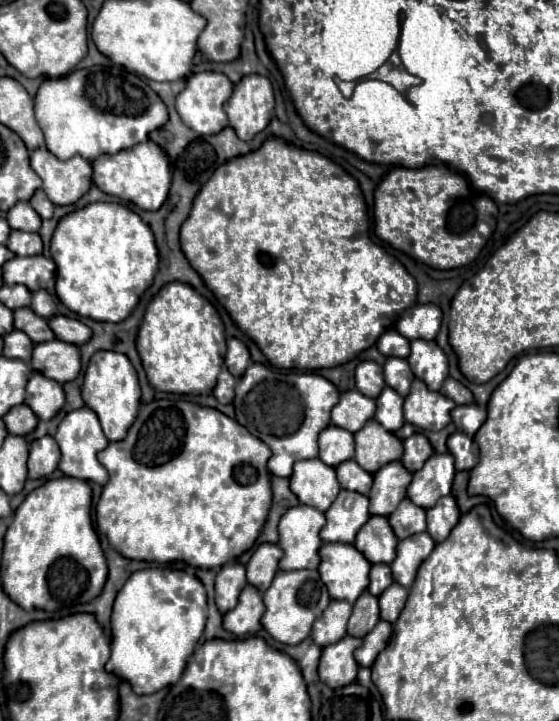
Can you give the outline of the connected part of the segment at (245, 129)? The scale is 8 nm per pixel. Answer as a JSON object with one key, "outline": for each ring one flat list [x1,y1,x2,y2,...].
{"outline":[[250,74,242,78,228,102,224,104,230,126,236,130,238,138,252,140,258,132,266,128,274,110,274,90,266,76]]}

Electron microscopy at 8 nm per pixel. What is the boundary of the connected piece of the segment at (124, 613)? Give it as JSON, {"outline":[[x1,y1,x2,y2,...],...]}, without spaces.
{"outline":[[146,568,134,572,116,596,112,612,112,656,106,662,106,670,114,672,122,680,130,682,136,694,154,694,160,688,176,684,184,672,184,666,194,652,206,624,206,590,204,584,182,570,170,568]]}

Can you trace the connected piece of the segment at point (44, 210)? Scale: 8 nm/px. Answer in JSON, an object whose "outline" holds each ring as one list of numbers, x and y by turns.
{"outline":[[36,190,36,194,30,198,30,204,32,204,32,208,42,216,42,218,52,218,52,212,54,212,54,204,52,202,48,202,48,198,46,198,46,194,44,194,44,190]]}

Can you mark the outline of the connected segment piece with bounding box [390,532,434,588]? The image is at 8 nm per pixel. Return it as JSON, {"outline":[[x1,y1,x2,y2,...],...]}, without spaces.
{"outline":[[420,532,420,534,414,534,412,538,400,540,396,560,390,564,394,580,410,588,416,578,418,566,430,556,432,550,434,550,434,542,432,538,428,538,428,532]]}

